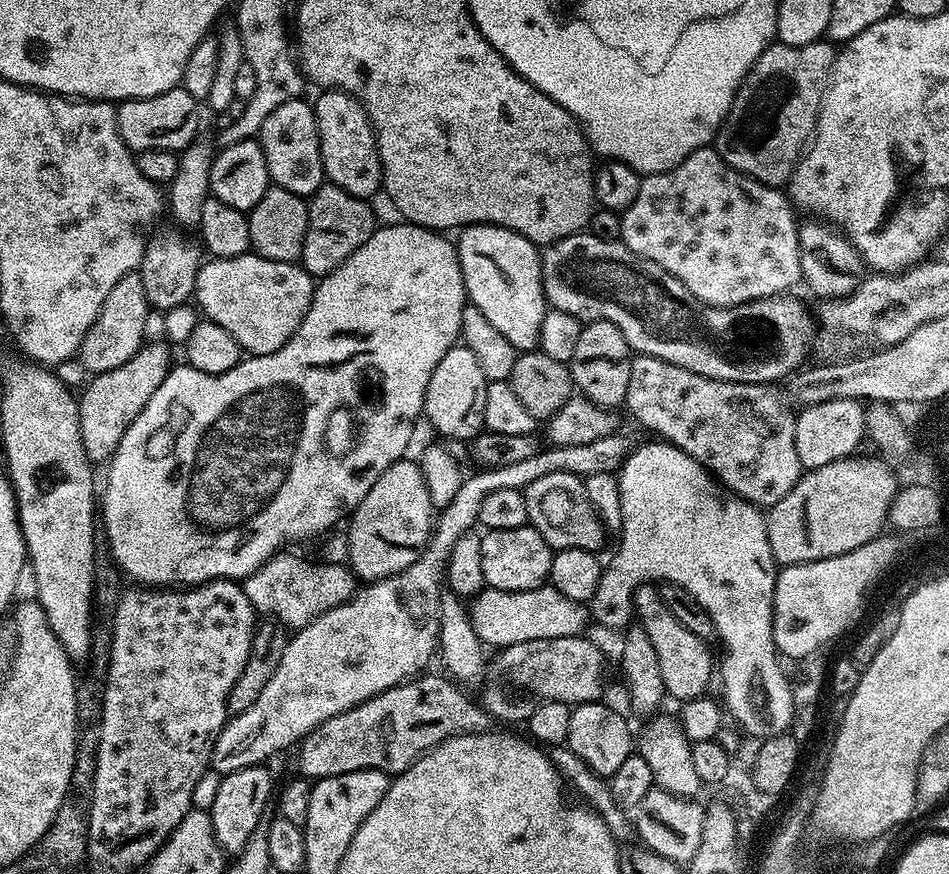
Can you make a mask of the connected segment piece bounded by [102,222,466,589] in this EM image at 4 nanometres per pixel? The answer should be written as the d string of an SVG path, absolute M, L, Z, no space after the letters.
M399 223L377 227L372 236L366 238L366 242L362 242L362 246L358 246L358 250L347 256L330 275L319 277L312 289L306 318L302 318L286 346L274 350L274 354L248 356L226 374L195 372L187 362L177 363L166 374L166 382L154 390L150 402L142 414L134 418L132 428L126 430L122 442L118 442L118 450L106 464L108 485L104 488L104 496L102 492L102 528L108 533L107 549L114 557L117 569L127 579L129 576L132 582L147 582L152 588L170 589L175 589L181 582L243 581L247 573L258 570L270 556L283 549L284 540L302 540L308 532L320 532L324 524L336 524L340 516L347 517L356 507L357 500L364 497L364 492L378 482L382 470L394 466L396 460L405 459L404 444L412 440L412 420L422 416L428 374L438 362L442 362L446 350L457 347L460 340L466 293L455 243L431 228Z

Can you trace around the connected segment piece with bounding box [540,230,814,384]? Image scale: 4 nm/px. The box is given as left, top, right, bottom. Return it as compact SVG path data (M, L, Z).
M587 230L575 232L573 236L555 240L552 244L547 245L547 247L543 249L540 265L542 266L544 298L548 308L557 308L571 316L577 316L582 322L589 320L609 320L610 322L614 322L614 326L618 326L618 330L622 330L622 338L626 338L626 342L633 353L641 356L662 358L674 366L682 366L686 370L690 370L694 374L702 374L706 378L725 380L726 382L746 382L747 384L771 384L773 382L780 382L780 379L783 381L785 378L791 377L793 373L805 363L803 360L808 356L808 348L810 352L814 344L813 313L811 316L811 314L804 309L803 302L795 300L792 294L767 296L761 300L746 302L745 304L739 304L733 308L716 308L713 304L703 304L701 300L694 298L694 294L686 286L682 286L682 282L678 282L678 278L674 278L674 274L662 270L662 266L658 266L654 262L650 262L646 258L634 254L620 240L594 238L592 233Z

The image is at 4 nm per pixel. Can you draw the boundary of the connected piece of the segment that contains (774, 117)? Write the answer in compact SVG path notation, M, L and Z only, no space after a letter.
M824 38L806 46L786 46L773 42L757 58L752 69L746 74L742 86L736 91L728 116L716 134L714 147L717 154L731 168L747 176L749 180L757 180L772 188L787 185L792 178L796 163L816 130L816 120L820 116L820 109L824 107L824 94L828 91L832 78L836 54L837 49Z

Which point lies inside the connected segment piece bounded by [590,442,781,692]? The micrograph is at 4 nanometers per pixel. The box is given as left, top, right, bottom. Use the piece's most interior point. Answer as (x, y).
(679, 526)

